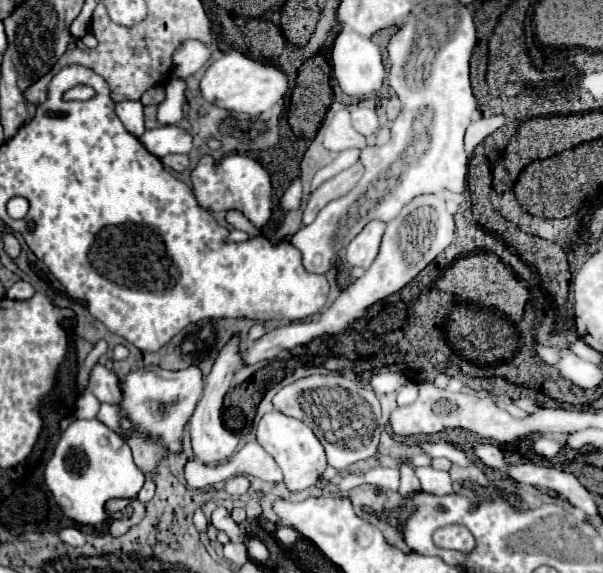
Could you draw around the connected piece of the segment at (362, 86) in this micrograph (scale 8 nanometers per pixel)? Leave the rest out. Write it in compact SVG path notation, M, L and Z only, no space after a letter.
M343 25L343 31L337 35L333 47L331 47L331 65L333 65L333 77L339 81L339 87L343 93L351 97L365 97L369 93L375 93L381 89L385 79L385 67L381 61L379 47L367 39L355 33L355 29Z

